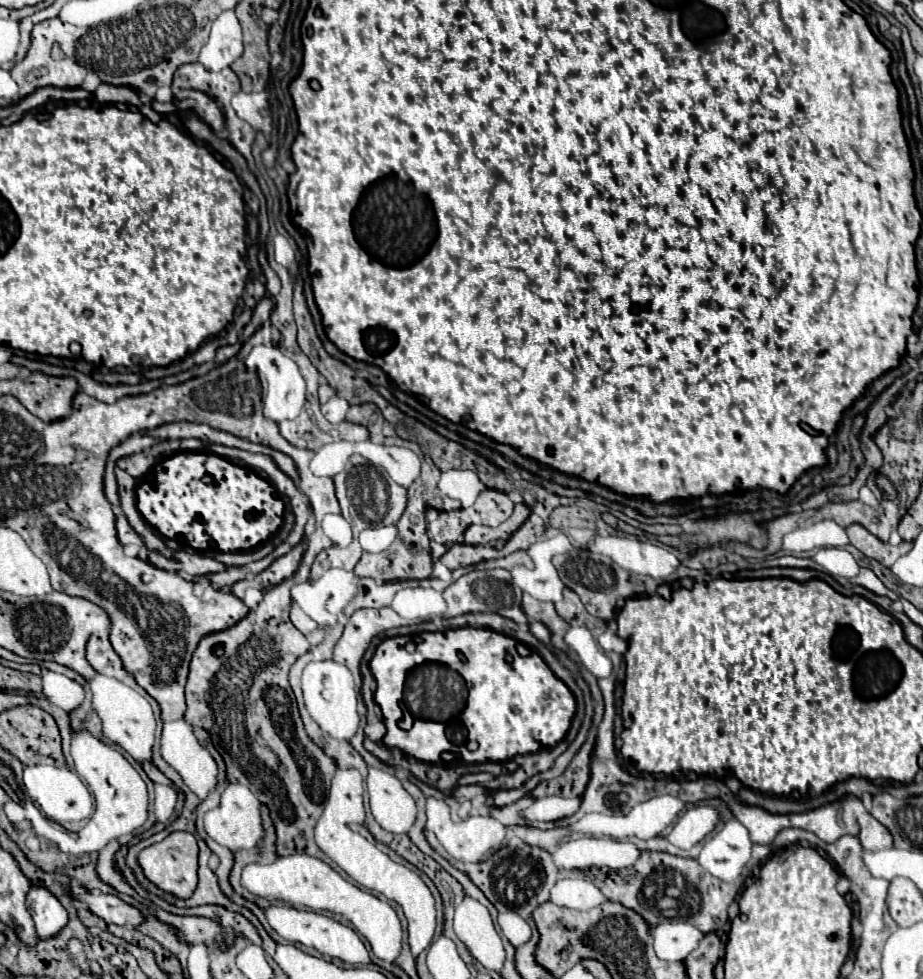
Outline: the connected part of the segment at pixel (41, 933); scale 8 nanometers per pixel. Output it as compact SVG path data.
M40 886L30 888L26 902L40 940L54 938L68 924L68 914L64 906L46 888Z

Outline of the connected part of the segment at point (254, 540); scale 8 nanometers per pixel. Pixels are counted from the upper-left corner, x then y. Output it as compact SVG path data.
M180 452L166 458L162 464L156 464L144 478L136 490L138 508L142 508L142 518L162 532L168 540L180 540L198 552L220 550L220 552L242 552L246 548L254 548L262 540L266 540L272 532L282 526L284 504L278 498L278 492L270 482L262 480L250 468L236 466L216 454L204 452Z

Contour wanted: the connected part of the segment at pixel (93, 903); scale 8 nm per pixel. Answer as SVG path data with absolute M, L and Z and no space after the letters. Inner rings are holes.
M96 890L96 892L84 892L80 896L74 896L74 900L84 902L88 906L88 910L94 916L102 918L106 924L134 924L134 926L138 926L144 922L142 914L134 906L122 902L118 896L112 896L112 894L102 894Z

